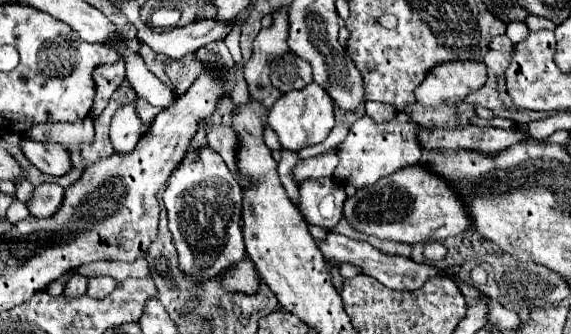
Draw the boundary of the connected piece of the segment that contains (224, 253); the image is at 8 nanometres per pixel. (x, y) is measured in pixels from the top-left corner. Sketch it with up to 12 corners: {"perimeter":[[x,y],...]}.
{"perimeter":[[209,145],[163,203],[179,271],[197,283],[247,255],[243,191]]}

